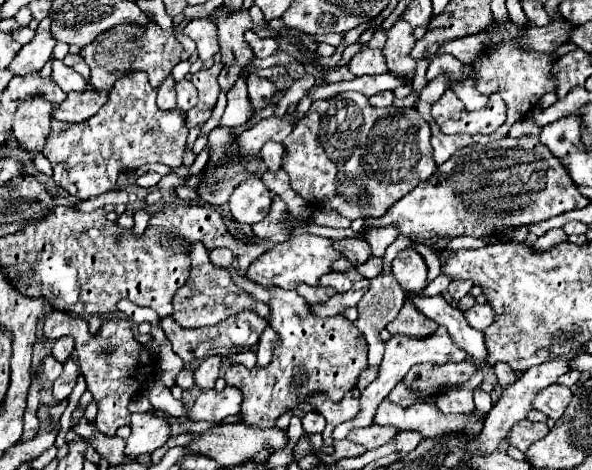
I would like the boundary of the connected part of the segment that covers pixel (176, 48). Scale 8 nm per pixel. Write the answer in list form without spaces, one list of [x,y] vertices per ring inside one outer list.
[[[156,23],[126,25],[126,31],[122,25],[98,35],[90,45],[82,47],[80,55],[84,57],[84,61],[92,71],[90,85],[98,91],[110,91],[114,81],[124,77],[126,71],[146,71],[150,77],[150,85],[156,89],[162,83],[162,79],[170,75],[174,65],[180,63],[182,45],[178,43],[172,31],[160,29]]]

